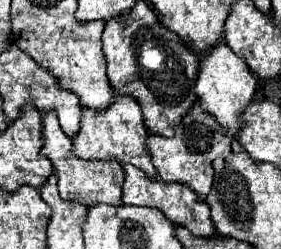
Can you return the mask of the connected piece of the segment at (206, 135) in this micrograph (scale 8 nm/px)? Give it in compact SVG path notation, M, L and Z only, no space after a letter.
M196 102L188 116L182 120L182 124L176 128L174 138L162 138L156 134L148 136L148 148L152 156L152 164L158 170L158 176L164 182L178 182L188 186L190 190L196 192L198 200L206 200L212 180L214 180L214 168L212 162L218 156L228 156L232 152L232 138L226 136L222 128L218 128L218 122L202 110L202 106Z

